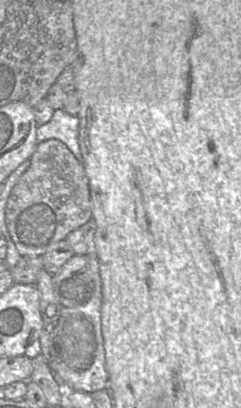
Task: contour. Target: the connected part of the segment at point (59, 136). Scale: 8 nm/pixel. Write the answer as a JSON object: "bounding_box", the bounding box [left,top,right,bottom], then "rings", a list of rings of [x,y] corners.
{"bounding_box":[36,109,82,163],"rings":[[[63,109],[54,110],[51,119],[43,125],[38,125],[36,129],[37,144],[49,139],[64,143],[74,157],[82,163],[77,116],[71,116]]]}

